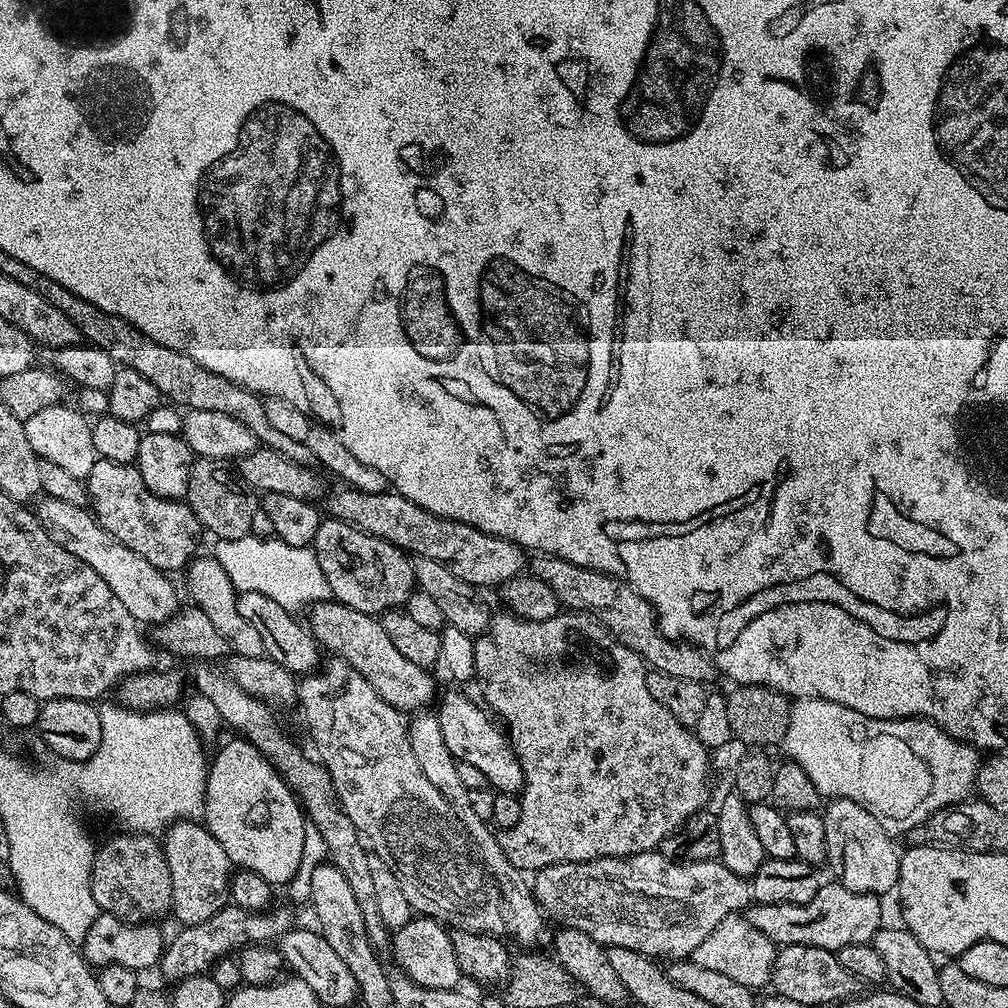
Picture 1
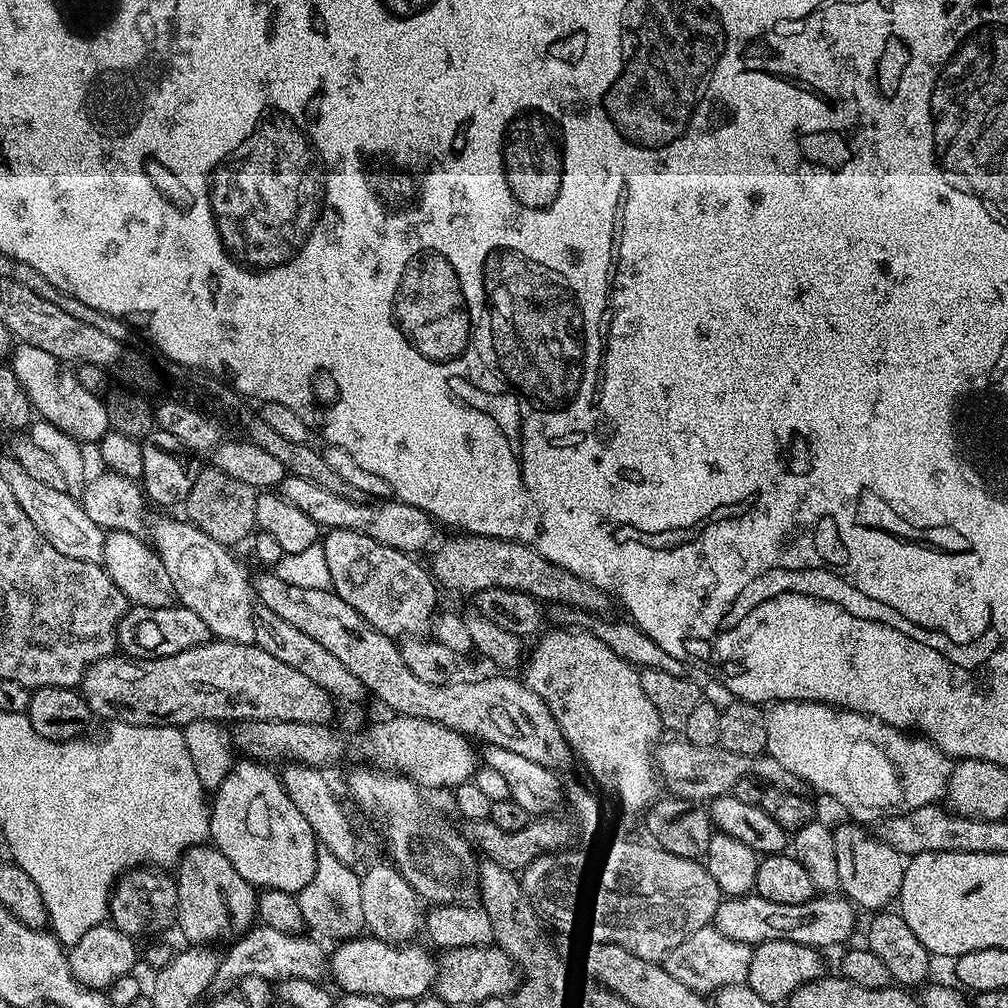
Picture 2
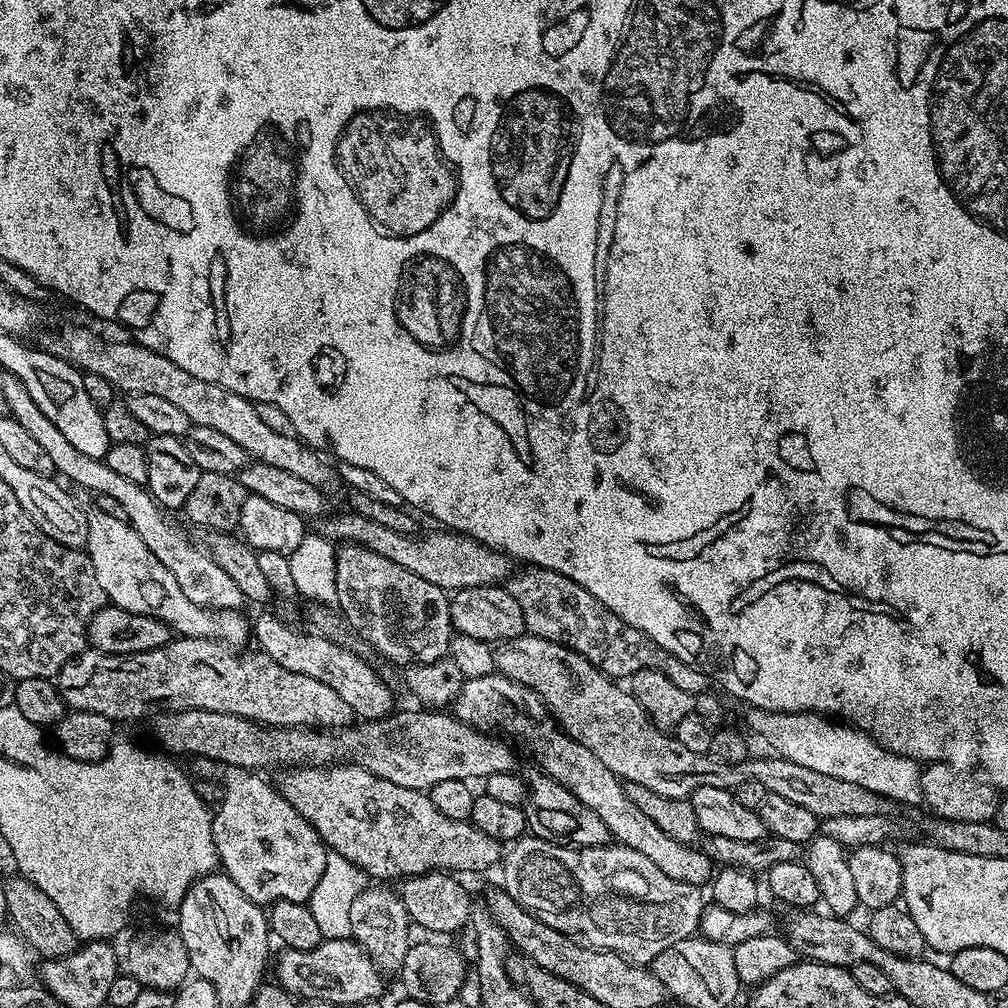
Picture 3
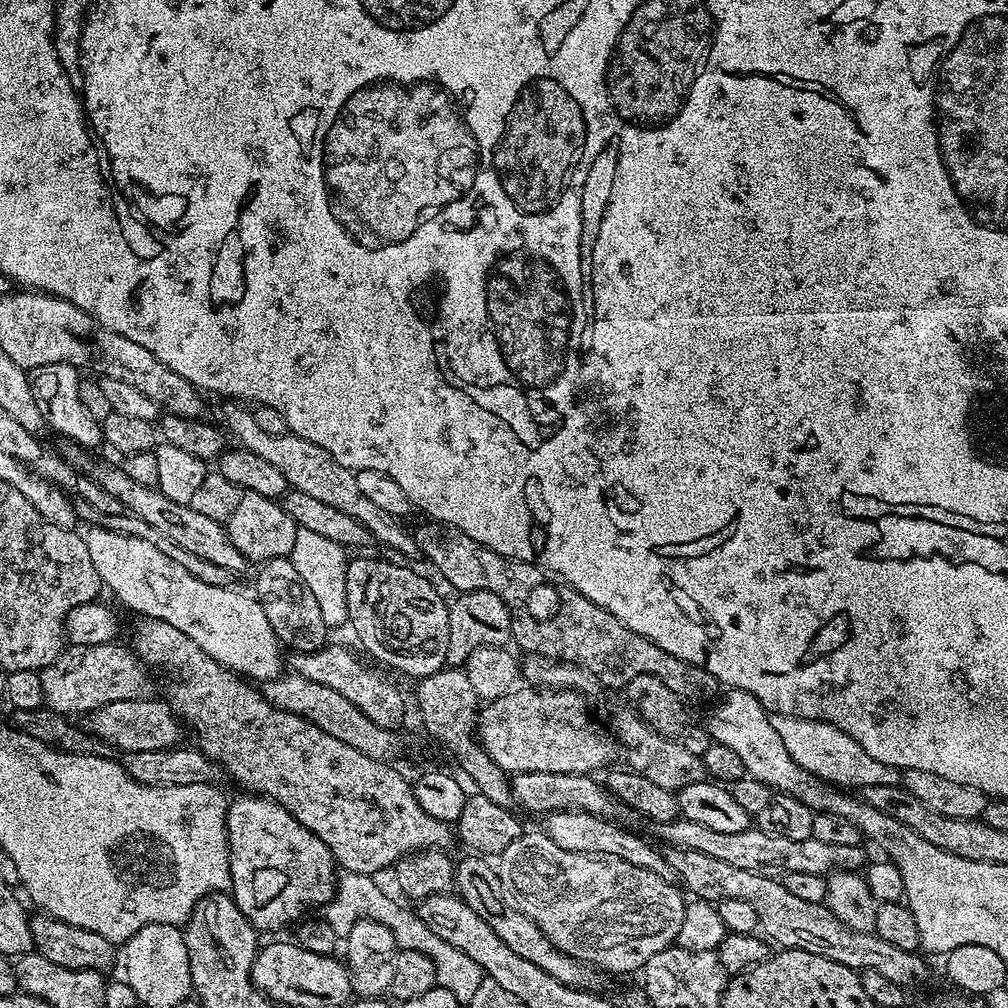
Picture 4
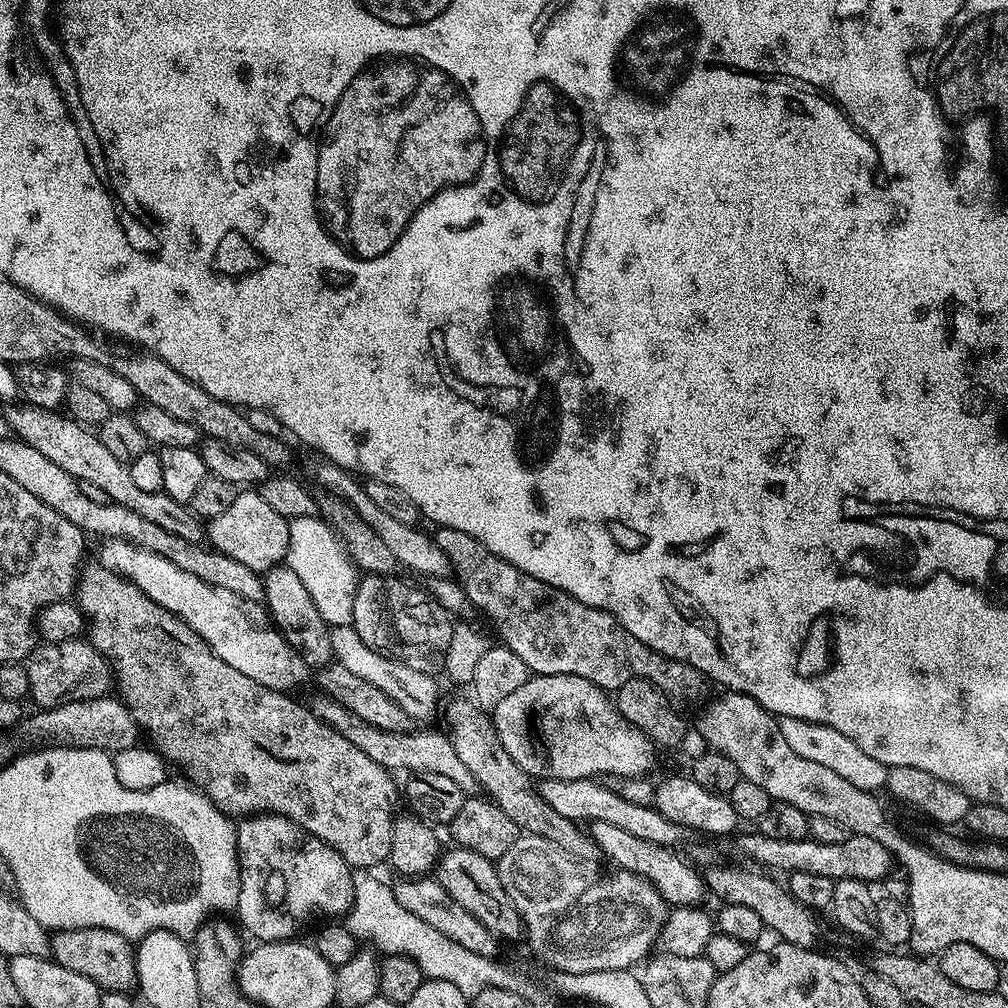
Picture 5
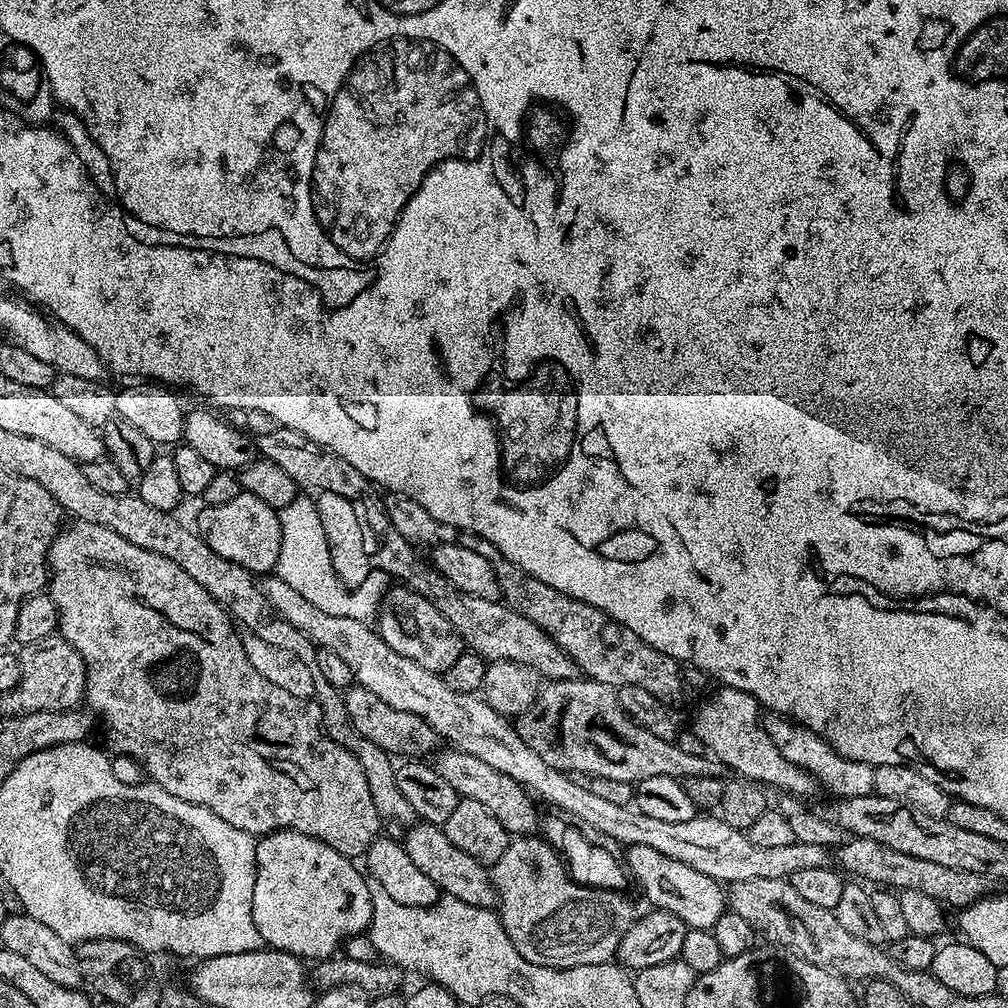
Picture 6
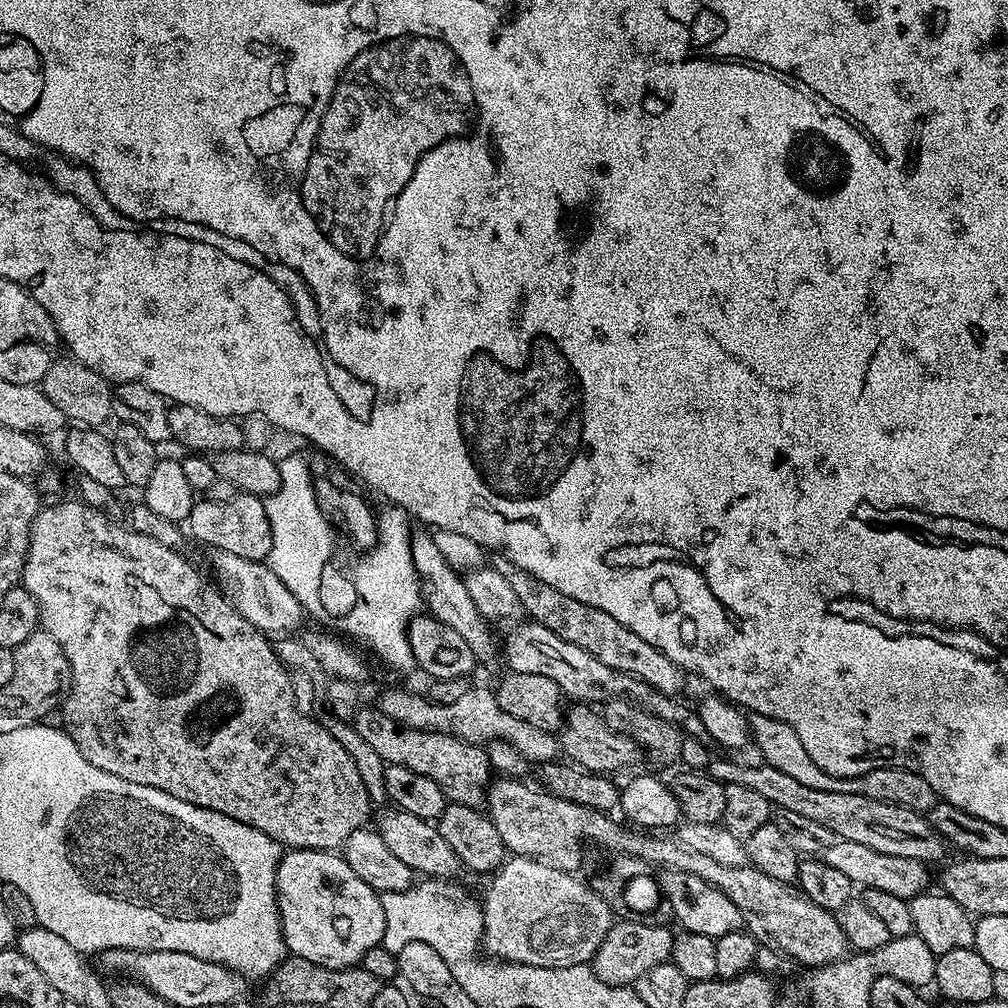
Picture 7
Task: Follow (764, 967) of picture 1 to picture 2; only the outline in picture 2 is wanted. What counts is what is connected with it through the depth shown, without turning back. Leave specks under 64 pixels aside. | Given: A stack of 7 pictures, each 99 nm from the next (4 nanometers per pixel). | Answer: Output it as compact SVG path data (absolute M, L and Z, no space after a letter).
M709 926L698 930L682 942L682 946L675 948L663 961L663 966L678 982L690 986L690 990L701 994L715 994L726 986L735 984L747 984L750 974L750 960L752 958L753 945L736 942L734 938L728 938L715 926Z

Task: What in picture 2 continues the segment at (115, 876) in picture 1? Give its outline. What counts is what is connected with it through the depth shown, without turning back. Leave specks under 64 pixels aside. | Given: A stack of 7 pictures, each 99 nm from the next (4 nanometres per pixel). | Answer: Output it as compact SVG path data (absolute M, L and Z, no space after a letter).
M151 866L130 868L112 886L112 895L108 898L108 915L112 927L130 937L152 936L155 932L164 932L175 925L177 902L176 882L167 871Z

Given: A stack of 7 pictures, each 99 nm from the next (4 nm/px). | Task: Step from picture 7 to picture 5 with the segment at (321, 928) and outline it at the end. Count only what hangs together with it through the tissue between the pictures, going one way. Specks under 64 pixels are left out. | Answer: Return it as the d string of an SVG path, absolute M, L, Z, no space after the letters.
M257 814L251 818L244 818L239 821L236 830L236 856L240 859L240 893L238 894L238 902L235 911L240 912L240 920L244 923L243 931L249 932L255 939L260 942L271 942L274 940L290 940L293 939L294 932L292 927L295 926L296 920L308 920L311 916L328 916L324 918L340 918L347 913L352 906L354 898L354 886L352 885L353 869L342 858L342 854L338 854L326 842L322 842L318 838L314 838L304 828L299 828L292 820L287 820L284 816L273 816L271 814Z

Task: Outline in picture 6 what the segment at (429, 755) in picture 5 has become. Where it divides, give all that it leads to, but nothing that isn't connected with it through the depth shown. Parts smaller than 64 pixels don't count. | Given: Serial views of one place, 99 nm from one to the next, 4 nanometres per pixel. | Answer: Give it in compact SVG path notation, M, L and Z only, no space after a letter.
M441 751L435 757L437 760L434 760L434 767L438 774L442 774L442 778L446 778L446 782L450 782L450 786L454 786L454 790L461 798L486 806L486 810L490 810L490 814L494 814L494 818L498 818L498 822L502 822L502 826L506 826L506 830L513 837L531 836L537 831L535 829L537 801L521 784L514 782L514 778L494 770L494 766L482 762L482 758L474 758L474 754L447 751Z

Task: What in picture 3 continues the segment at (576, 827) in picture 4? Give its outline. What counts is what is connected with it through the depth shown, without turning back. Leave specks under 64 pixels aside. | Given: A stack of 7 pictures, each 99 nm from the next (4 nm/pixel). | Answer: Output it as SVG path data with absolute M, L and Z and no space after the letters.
M536 770L532 777L527 777L526 783L527 796L522 807L528 820L527 831L531 835L570 848L597 848L599 844L612 840L610 830L606 830L602 818L598 818L594 810L582 806L582 802L574 798L574 794L570 794L570 790L566 790L566 786L562 786L554 778Z

